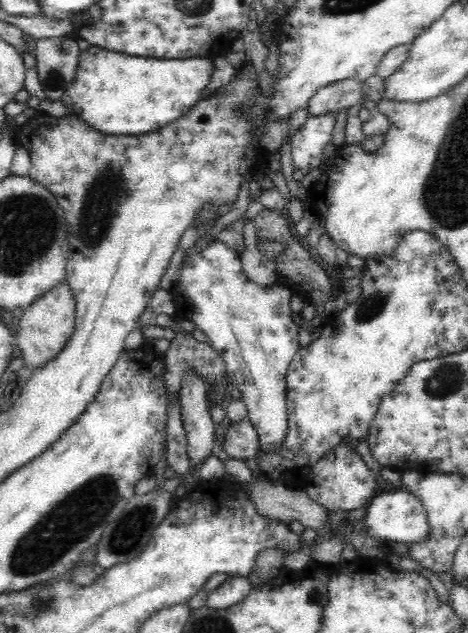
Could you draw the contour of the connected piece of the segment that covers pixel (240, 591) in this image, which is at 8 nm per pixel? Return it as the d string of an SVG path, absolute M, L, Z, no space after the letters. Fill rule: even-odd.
M226 574L225 581L213 591L208 592L206 605L223 608L235 605L246 597L251 587L248 577Z

